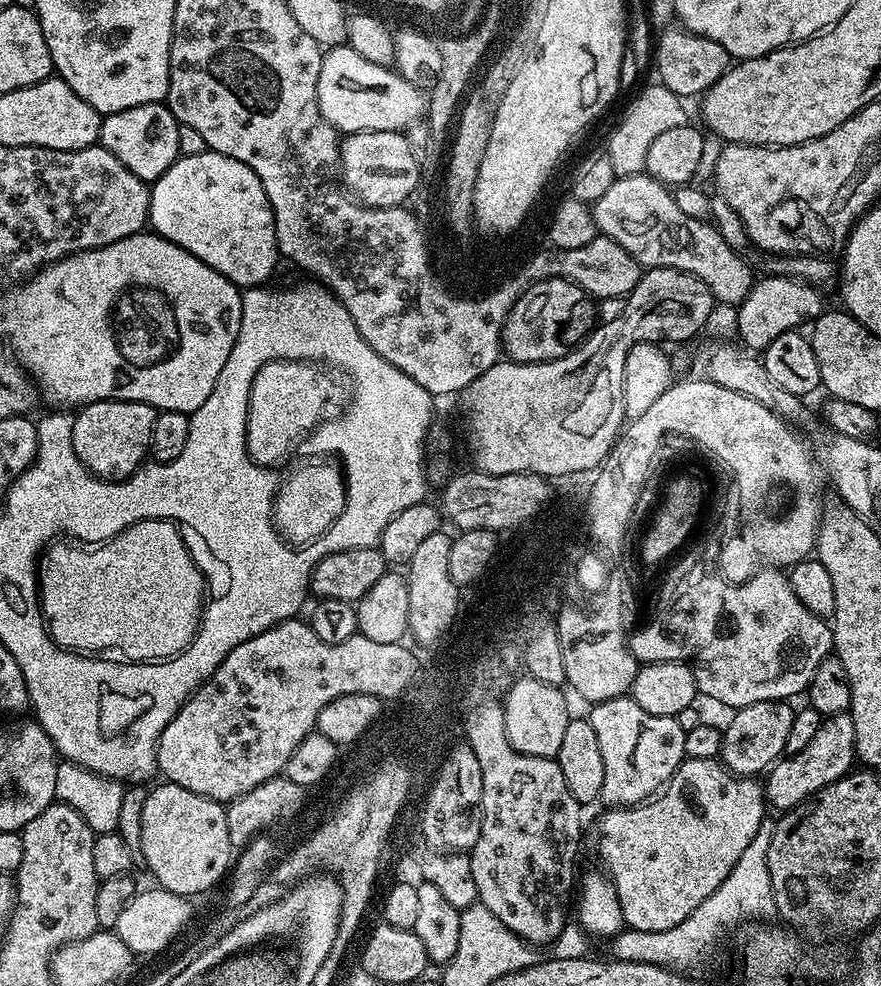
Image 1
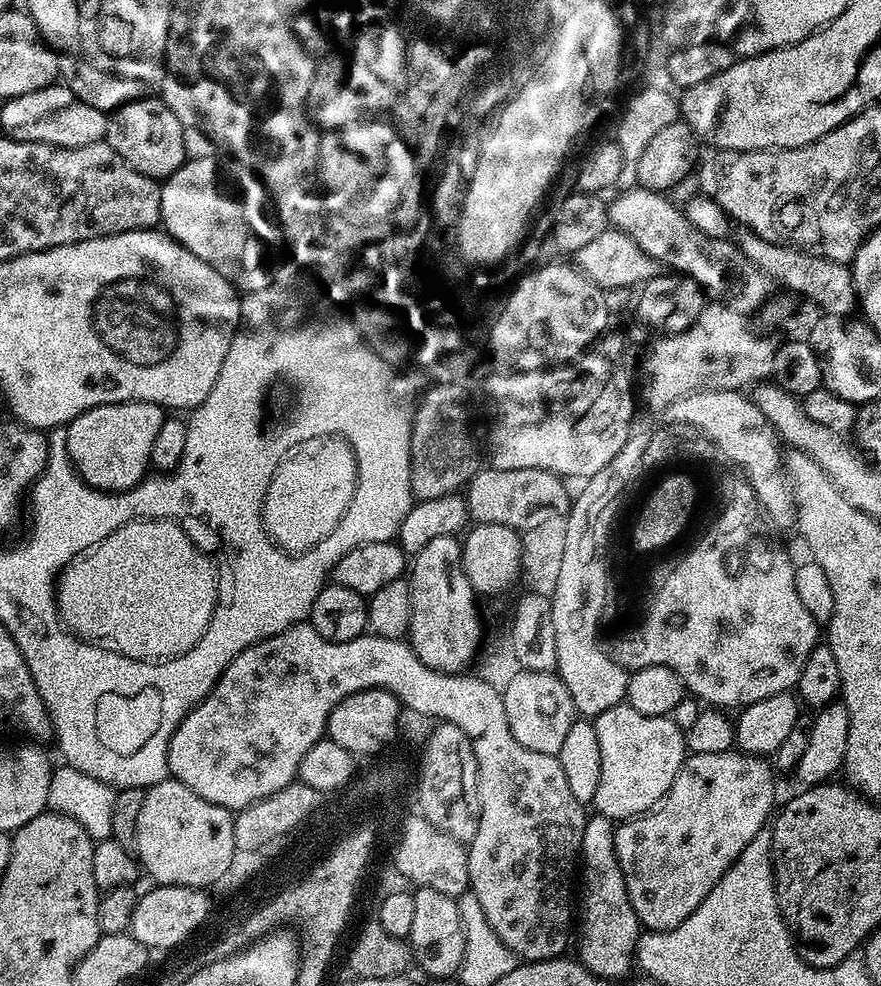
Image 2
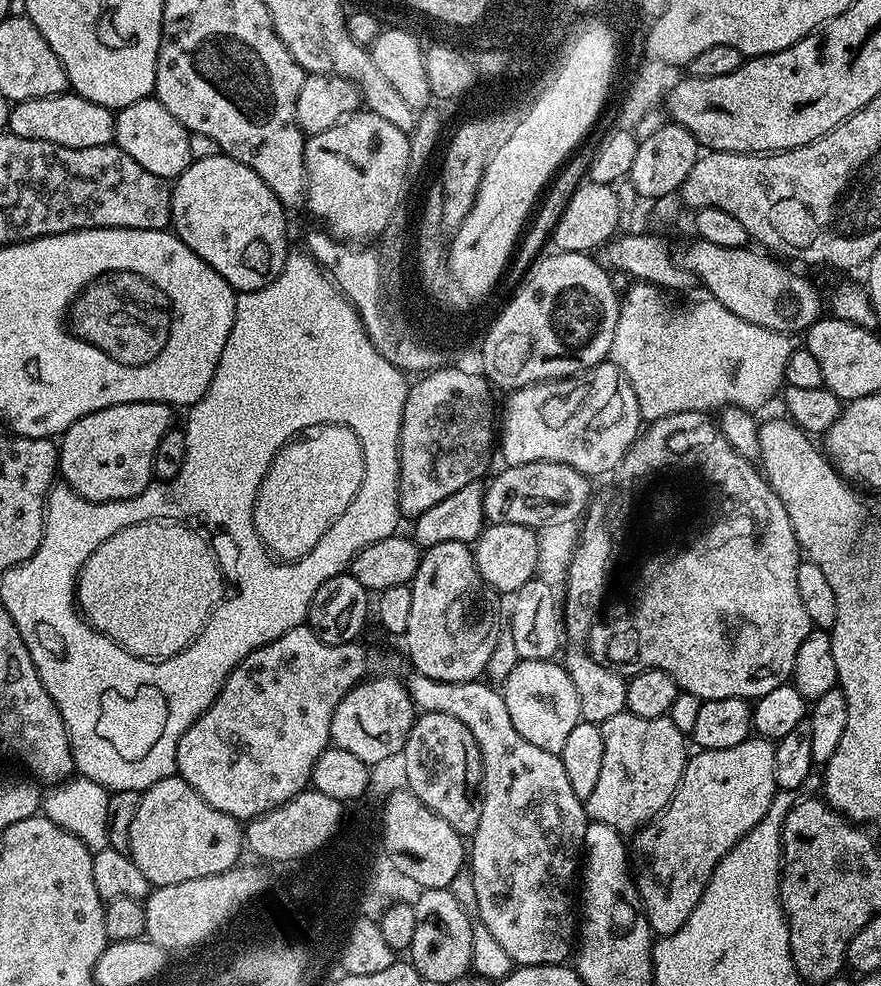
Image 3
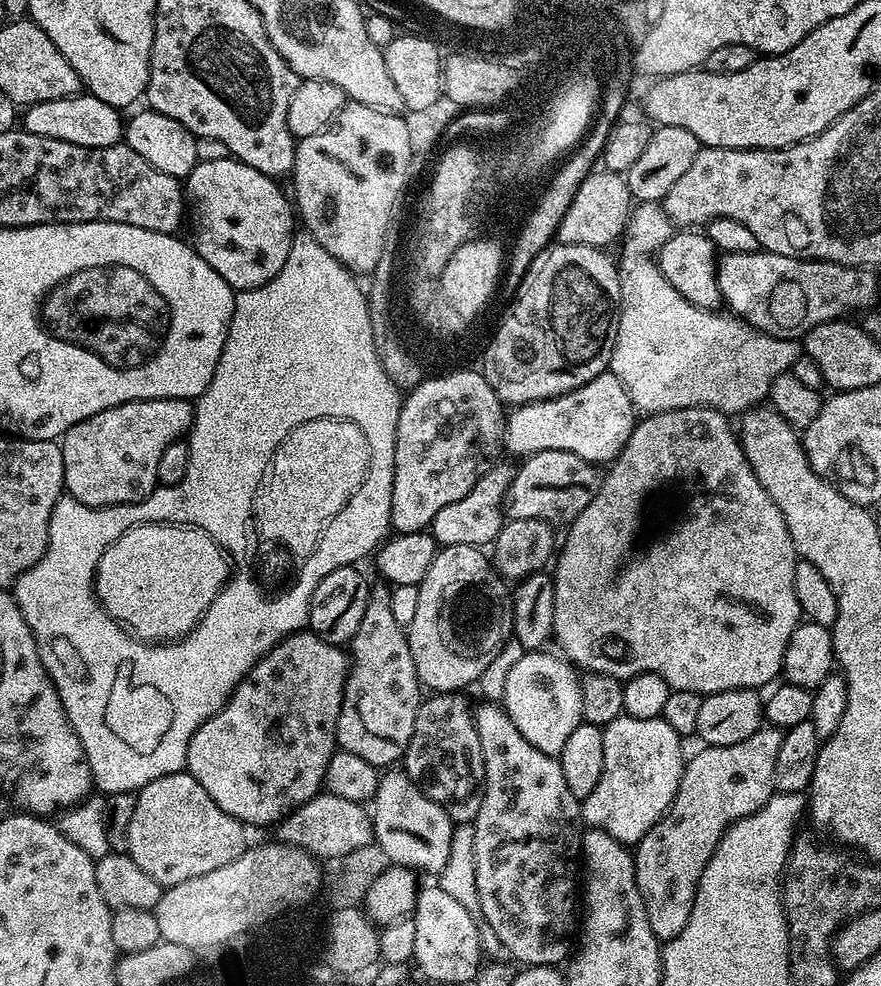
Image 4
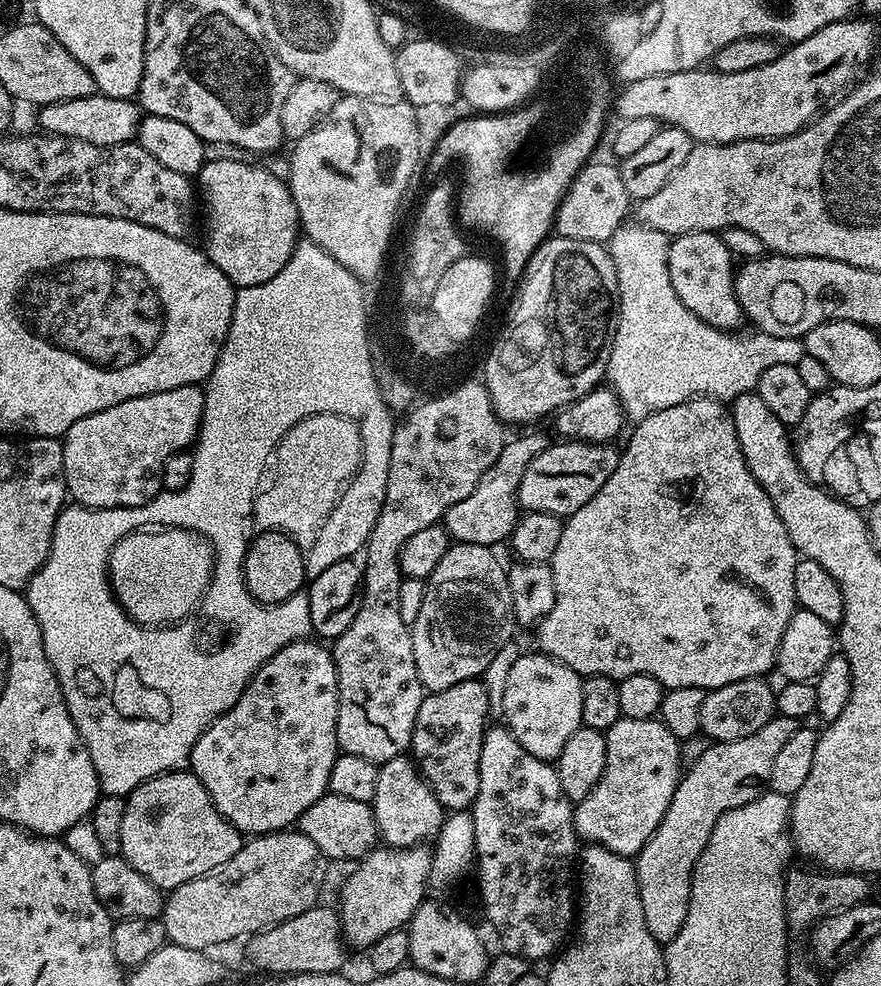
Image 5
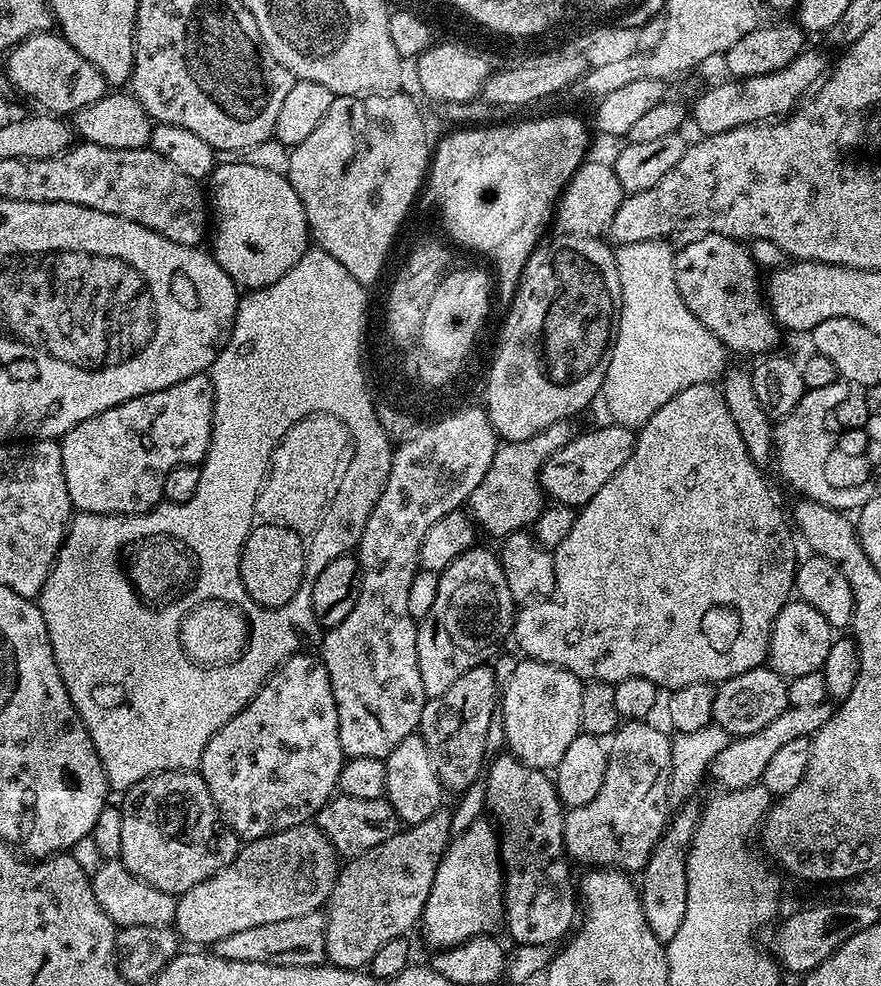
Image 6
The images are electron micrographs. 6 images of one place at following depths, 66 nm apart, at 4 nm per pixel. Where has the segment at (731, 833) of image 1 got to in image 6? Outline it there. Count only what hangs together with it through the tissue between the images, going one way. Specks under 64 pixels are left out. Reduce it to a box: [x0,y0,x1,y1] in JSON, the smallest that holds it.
[638,702,834,945]

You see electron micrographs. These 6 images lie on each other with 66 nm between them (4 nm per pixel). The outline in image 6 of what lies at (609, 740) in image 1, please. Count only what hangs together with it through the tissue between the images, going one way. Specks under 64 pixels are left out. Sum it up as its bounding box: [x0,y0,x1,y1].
[564,722,672,874]

